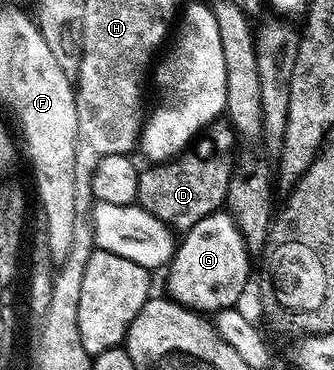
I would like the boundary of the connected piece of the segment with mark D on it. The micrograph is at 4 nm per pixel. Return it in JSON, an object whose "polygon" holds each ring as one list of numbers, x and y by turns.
{"polygon":[[192,150,166,163,145,166,136,177,136,203,180,233,190,230,202,217,221,210,227,197,230,161,220,151,199,155]]}

